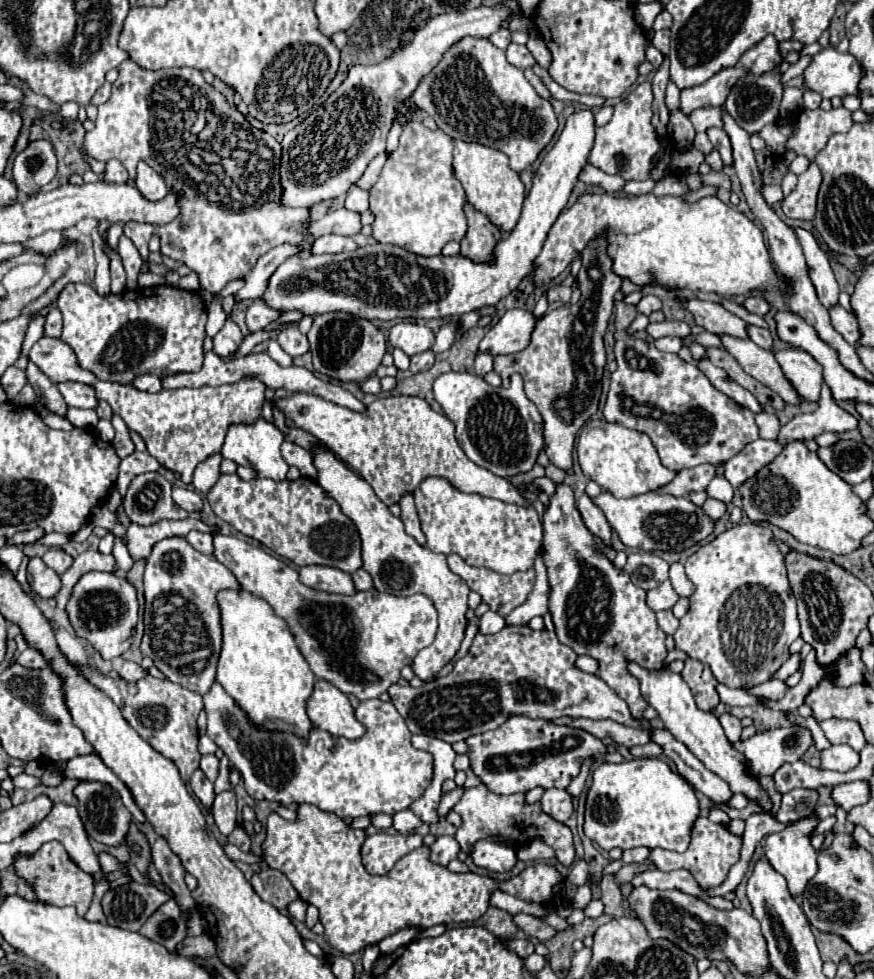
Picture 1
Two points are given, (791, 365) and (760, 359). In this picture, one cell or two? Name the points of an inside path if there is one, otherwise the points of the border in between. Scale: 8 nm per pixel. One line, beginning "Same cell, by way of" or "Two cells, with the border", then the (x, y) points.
Two cells, with the border (775, 353), (776, 362), (782, 368), (786, 380), (792, 384), (792, 388), (796, 390), (796, 394), (798, 394), (801, 401)

